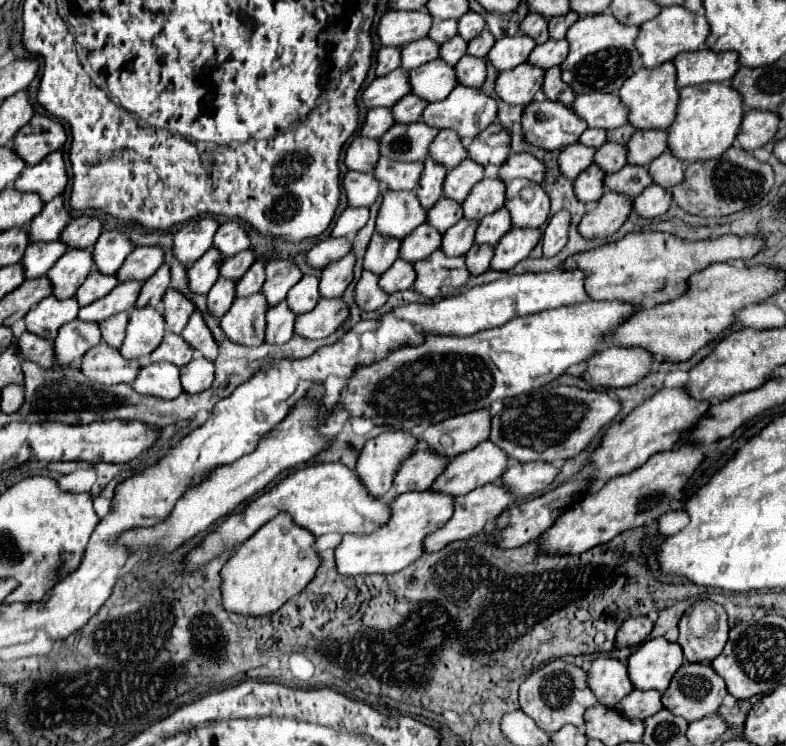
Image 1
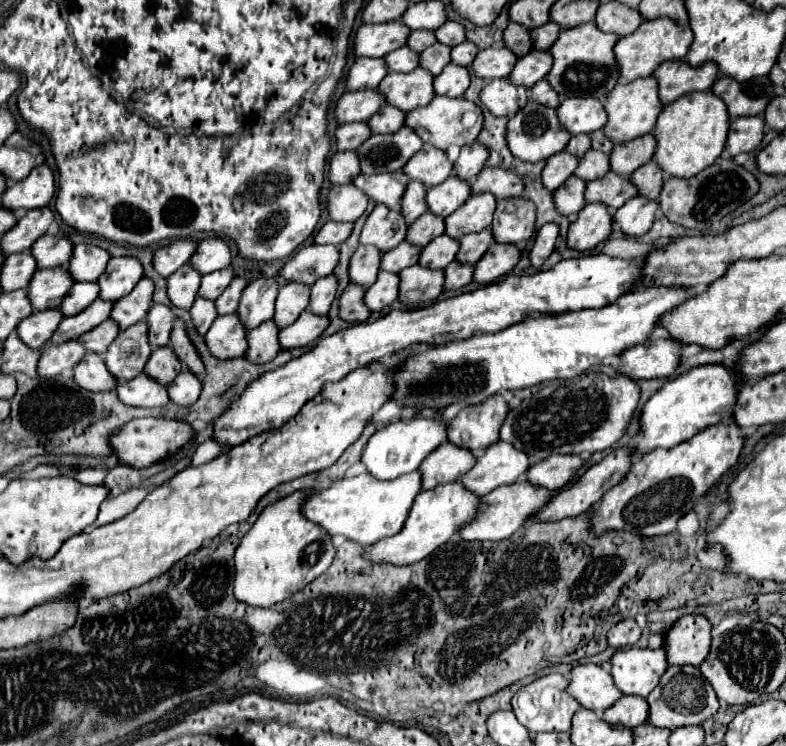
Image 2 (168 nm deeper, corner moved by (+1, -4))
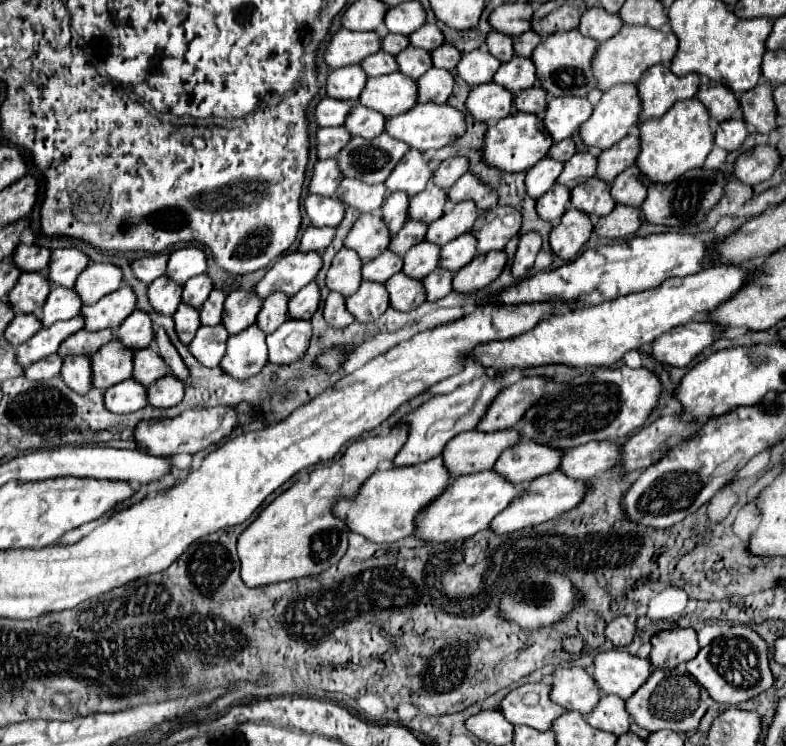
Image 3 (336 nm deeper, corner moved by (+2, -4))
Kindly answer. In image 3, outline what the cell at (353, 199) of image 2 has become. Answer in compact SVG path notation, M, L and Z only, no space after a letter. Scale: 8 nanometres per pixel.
M307 195L305 197L305 213L315 227L337 227L345 215L343 203L335 197Z

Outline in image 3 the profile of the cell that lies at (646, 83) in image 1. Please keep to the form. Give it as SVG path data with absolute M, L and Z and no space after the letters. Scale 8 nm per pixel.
M615 85L603 93L601 101L593 107L591 119L587 119L587 123L583 123L583 127L579 127L577 133L585 147L607 149L615 145L617 141L621 141L629 133L631 127L637 127L639 111L641 111L641 101L635 93L635 85Z

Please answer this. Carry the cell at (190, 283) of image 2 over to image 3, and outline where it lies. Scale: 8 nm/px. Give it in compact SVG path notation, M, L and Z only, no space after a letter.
M159 277L155 279L149 287L147 287L147 297L151 307L155 309L155 313L159 315L173 315L177 305L181 303L181 285L173 283L167 277Z

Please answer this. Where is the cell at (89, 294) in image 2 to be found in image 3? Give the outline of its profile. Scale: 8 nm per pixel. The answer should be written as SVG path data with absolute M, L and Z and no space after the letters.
M53 287L47 297L47 303L39 313L39 321L43 327L49 327L55 321L73 319L75 315L79 315L79 309L81 309L81 299L73 289Z

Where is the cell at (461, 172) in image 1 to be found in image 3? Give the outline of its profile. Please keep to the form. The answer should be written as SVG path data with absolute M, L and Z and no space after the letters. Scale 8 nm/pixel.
M427 183L427 187L409 201L407 215L409 215L409 219L415 219L415 221L429 225L443 215L447 201L449 199L447 199L447 193L443 189Z

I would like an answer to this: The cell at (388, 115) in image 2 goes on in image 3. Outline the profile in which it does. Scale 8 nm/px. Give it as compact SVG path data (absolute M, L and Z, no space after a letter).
M357 103L351 109L351 115L347 115L345 123L343 123L349 131L349 135L353 137L363 137L363 139L375 139L377 135L383 133L385 127L385 117L377 115L375 111L369 111L367 107L363 107L361 103Z

